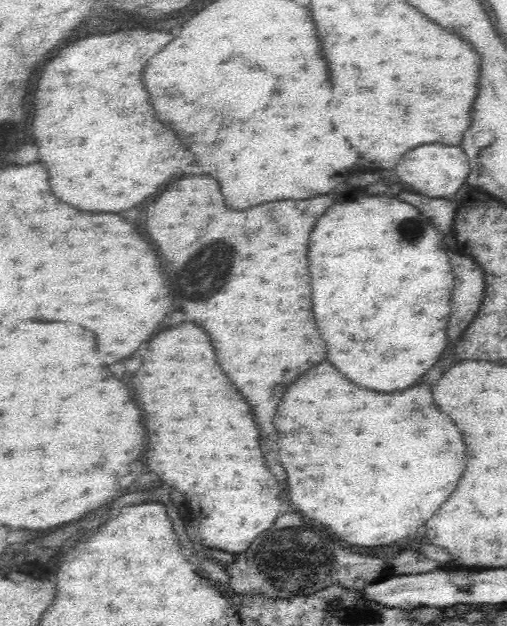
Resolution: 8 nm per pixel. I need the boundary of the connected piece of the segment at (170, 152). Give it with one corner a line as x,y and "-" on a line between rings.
129,30
129,32
117,32
117,34
109,34
109,36
91,36
91,38
85,38
85,40
79,40
75,42
73,46
65,48
59,52
57,58
53,58
41,72
41,78
37,80
37,88
35,88
35,116
33,116
33,122
31,122
31,136
35,140
35,146
39,150
37,154
37,162
45,164
47,172
49,172
49,186
53,190
53,194
73,206
73,208
79,208
83,212
111,212
111,214
117,214
117,212
123,212
123,210
129,210
137,204
141,204
149,194
153,194
161,184
169,182
175,174
181,172
181,166
187,166
193,162
193,156
185,150
185,146
181,142
177,142
175,134
165,128
159,120
155,120
155,114
151,110
151,104
149,104
149,96
141,84
141,70
145,66
145,62
157,54
165,44
169,44
173,40
173,36
169,34
161,34
161,32
145,32
145,30

